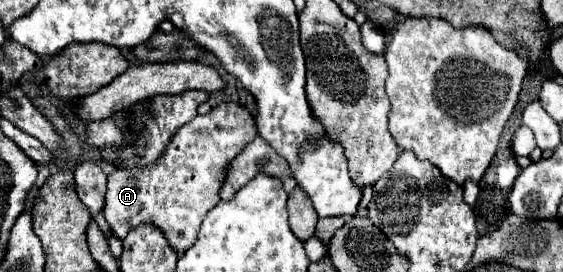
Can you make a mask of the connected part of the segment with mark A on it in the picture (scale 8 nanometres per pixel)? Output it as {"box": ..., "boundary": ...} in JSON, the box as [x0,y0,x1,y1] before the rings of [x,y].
{"box":[105,102,257,254],"boundary":[[[225,102],[211,108],[205,116],[195,116],[183,124],[165,154],[149,170],[121,170],[115,168],[107,178],[105,218],[117,238],[125,238],[129,230],[143,222],[159,226],[169,244],[183,254],[197,240],[197,232],[205,214],[219,202],[219,188],[225,178],[225,168],[249,140],[257,136],[255,116],[241,104]]]}

